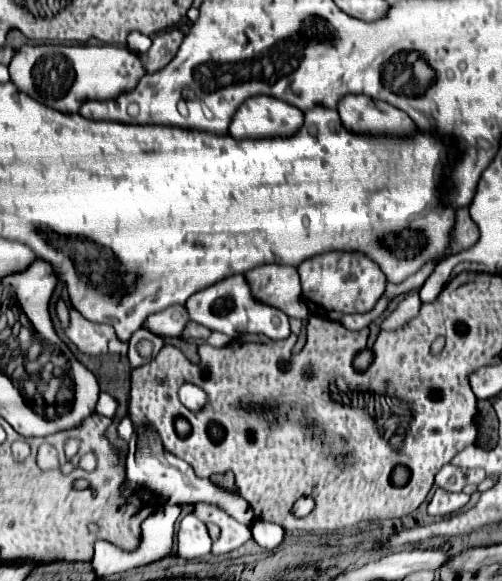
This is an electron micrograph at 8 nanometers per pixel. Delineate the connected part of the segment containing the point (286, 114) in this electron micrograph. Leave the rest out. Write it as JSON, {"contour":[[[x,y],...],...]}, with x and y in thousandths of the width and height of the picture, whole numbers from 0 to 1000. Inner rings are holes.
{"contour":[[[510,164],[474,184],[454,229],[466,239],[582,236],[602,215],[606,194],[594,184],[550,167]]]}

